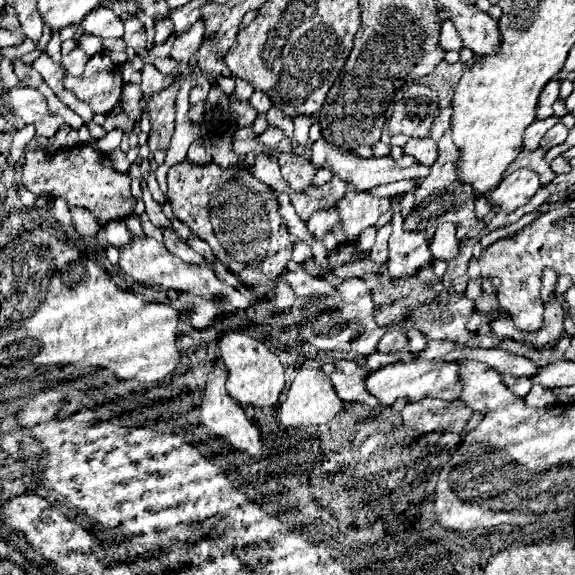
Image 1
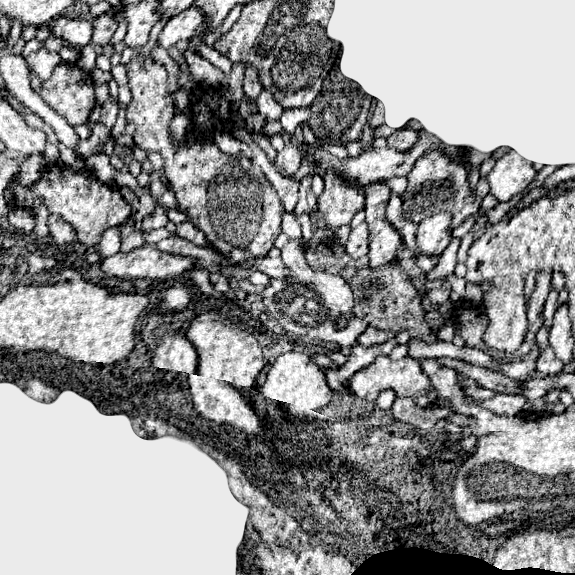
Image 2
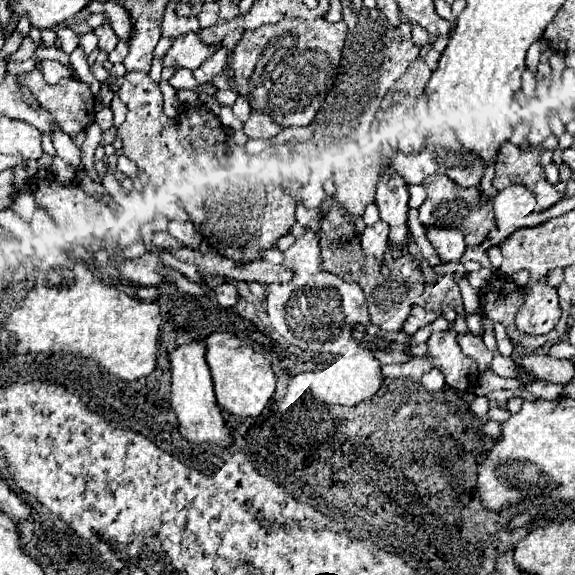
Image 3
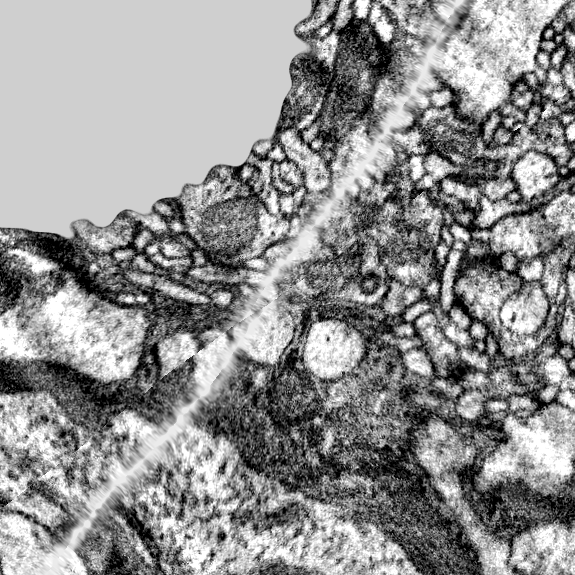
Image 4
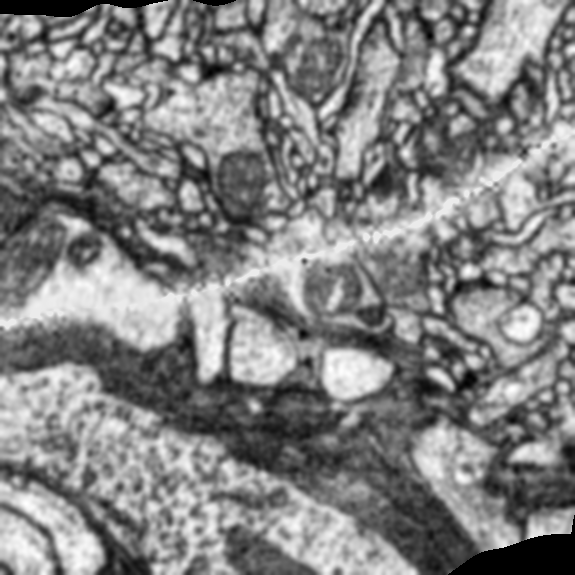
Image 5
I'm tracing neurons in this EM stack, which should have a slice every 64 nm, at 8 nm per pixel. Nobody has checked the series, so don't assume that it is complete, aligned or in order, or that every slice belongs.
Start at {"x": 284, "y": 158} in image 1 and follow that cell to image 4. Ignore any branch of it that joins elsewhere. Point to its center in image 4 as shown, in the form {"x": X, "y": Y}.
{"x": 288, "y": 172}

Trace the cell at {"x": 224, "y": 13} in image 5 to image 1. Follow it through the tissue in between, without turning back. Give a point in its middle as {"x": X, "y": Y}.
{"x": 185, "y": 46}

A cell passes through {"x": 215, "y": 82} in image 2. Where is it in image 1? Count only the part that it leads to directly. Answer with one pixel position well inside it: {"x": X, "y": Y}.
{"x": 228, "y": 85}

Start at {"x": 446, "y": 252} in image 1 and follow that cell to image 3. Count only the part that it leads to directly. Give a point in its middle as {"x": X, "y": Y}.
{"x": 449, "y": 244}

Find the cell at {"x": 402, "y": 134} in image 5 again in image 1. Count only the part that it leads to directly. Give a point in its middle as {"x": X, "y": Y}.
{"x": 425, "y": 152}

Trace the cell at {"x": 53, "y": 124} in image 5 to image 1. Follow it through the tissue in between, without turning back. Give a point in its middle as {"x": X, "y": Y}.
{"x": 27, "y": 103}

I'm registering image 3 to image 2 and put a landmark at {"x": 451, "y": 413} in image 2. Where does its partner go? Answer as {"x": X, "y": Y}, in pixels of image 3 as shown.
{"x": 493, "y": 398}

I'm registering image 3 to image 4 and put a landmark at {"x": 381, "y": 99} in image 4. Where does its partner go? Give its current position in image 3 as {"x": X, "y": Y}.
{"x": 387, "y": 102}

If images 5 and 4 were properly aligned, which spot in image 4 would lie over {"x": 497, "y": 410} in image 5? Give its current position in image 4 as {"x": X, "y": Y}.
{"x": 487, "y": 408}

